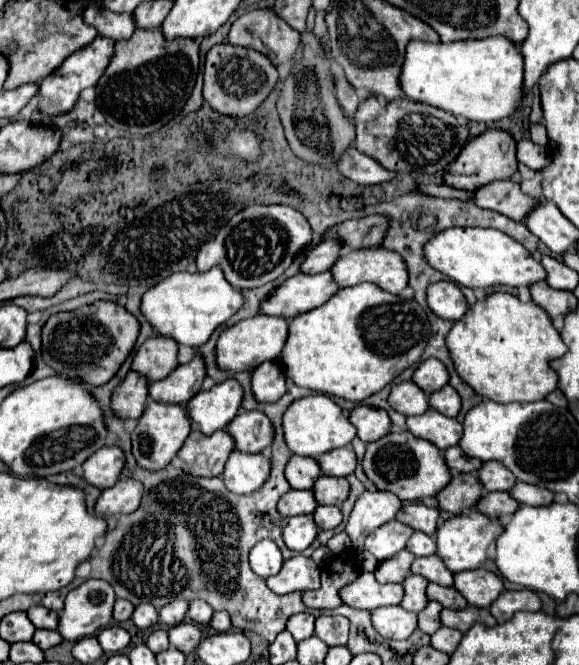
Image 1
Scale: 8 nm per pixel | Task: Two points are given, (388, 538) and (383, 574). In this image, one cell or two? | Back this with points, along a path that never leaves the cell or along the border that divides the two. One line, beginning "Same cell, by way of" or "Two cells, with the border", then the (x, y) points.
Two cells, with the border (380, 563), (384, 562), (385, 560), (388, 560), (390, 557), (396, 556), (397, 552), (400, 552), (401, 550), (405, 549)

